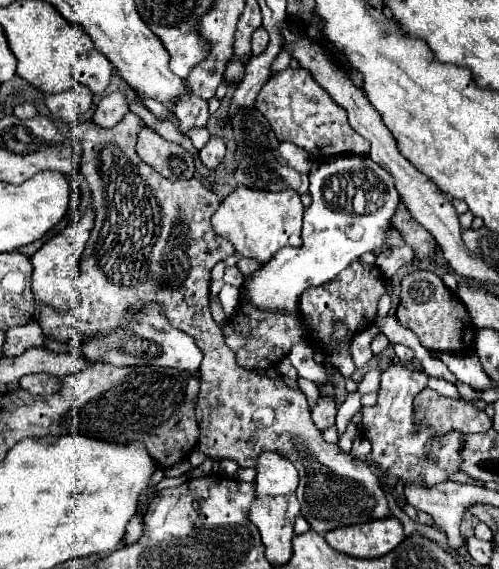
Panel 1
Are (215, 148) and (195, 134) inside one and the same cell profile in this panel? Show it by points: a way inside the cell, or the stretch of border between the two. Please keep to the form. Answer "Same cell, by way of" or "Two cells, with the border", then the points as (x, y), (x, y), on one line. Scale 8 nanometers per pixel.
Two cells, with the border (198, 153), (205, 146), (205, 143), (211, 137)

